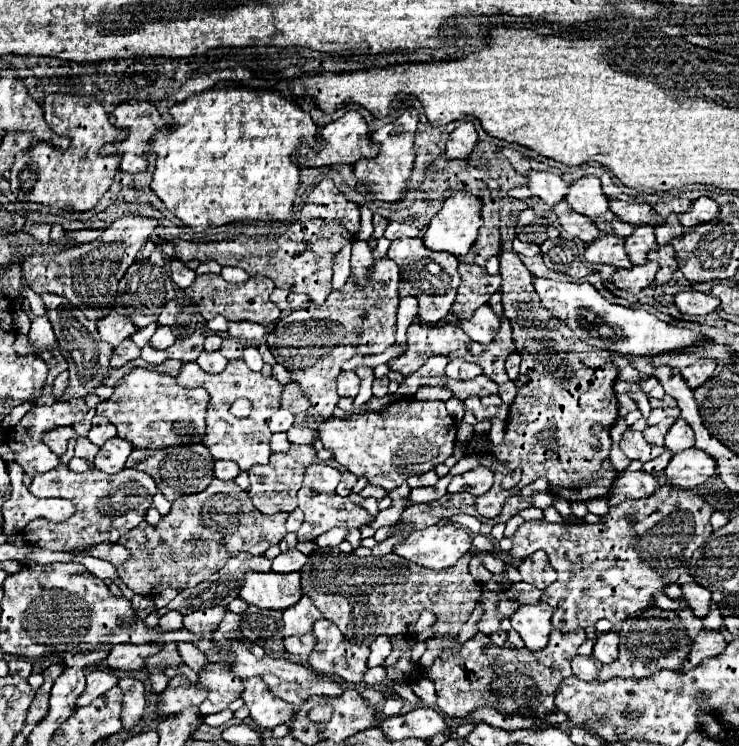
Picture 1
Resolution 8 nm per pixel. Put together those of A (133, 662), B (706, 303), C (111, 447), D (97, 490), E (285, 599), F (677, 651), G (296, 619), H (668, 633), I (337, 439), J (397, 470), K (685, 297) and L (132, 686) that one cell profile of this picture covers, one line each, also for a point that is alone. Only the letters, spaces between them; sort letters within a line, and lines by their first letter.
A
B K
C
D
E
F H
G
I J
L

